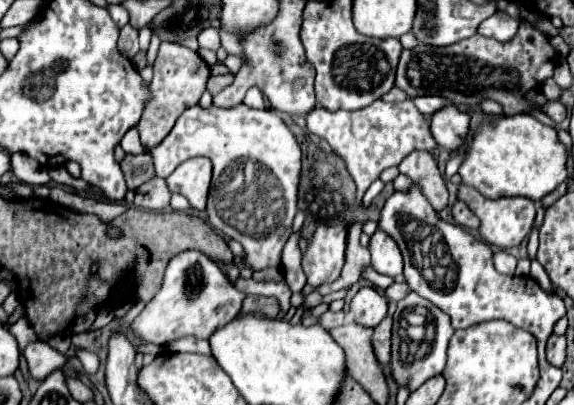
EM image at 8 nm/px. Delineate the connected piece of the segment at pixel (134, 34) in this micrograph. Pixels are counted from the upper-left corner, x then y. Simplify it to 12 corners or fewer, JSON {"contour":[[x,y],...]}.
{"contour":[[132,25],[120,29],[118,49],[132,59],[138,49],[138,31]]}

